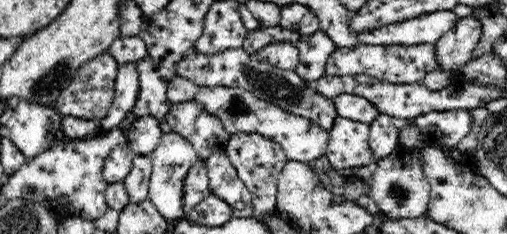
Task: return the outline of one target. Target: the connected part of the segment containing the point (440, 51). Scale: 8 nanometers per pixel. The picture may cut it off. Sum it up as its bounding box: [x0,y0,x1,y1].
[435,16,481,77]

